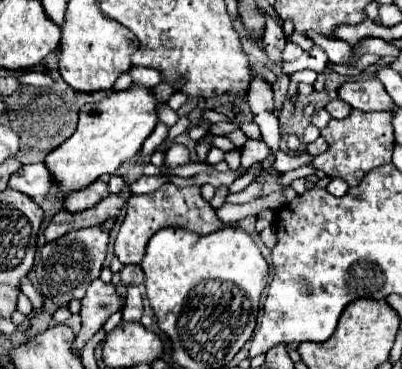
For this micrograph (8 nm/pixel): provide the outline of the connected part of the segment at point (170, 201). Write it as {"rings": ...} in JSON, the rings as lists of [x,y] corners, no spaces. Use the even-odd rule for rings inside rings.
{"rings":[[[164,183],[160,189],[146,193],[146,195],[132,195],[128,199],[128,209],[126,217],[120,225],[116,243],[114,243],[114,253],[116,257],[128,265],[128,263],[140,263],[144,257],[144,249],[148,239],[164,229],[164,227],[182,227],[190,229],[196,235],[208,235],[212,231],[224,229],[226,223],[222,223],[216,215],[216,209],[200,195],[198,185],[188,185],[188,187],[176,187],[174,183]]]}

